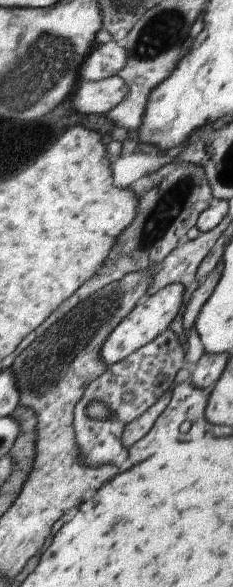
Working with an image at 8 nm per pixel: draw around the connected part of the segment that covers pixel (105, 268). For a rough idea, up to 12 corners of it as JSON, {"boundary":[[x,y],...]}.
{"boundary":[[176,162],[130,184],[134,222],[98,272],[30,336],[128,272],[155,268],[214,198],[200,164]]}

